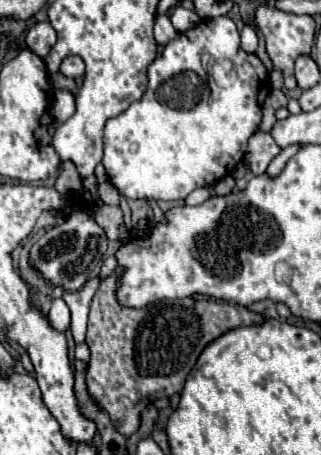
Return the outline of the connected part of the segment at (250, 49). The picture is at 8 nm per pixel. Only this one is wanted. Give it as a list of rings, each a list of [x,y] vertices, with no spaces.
[[[246,25],[246,27],[240,31],[240,37],[242,37],[240,47],[242,47],[246,53],[256,53],[256,47],[258,47],[258,35],[256,35],[256,31]]]

